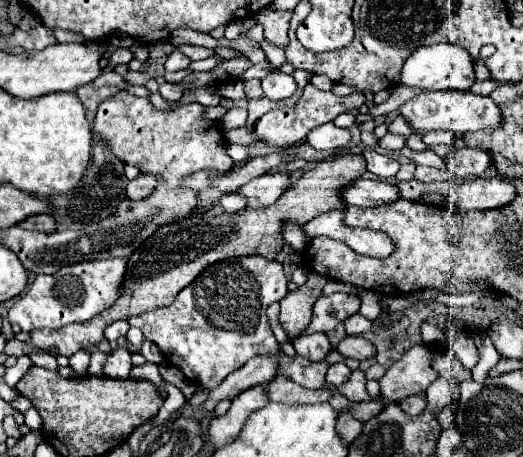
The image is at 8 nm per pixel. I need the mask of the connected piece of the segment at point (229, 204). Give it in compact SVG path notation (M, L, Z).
M233 192L233 194L221 198L221 206L225 208L225 212L239 212L239 210L243 210L245 202L247 200L243 200L243 196L239 196L239 192Z

